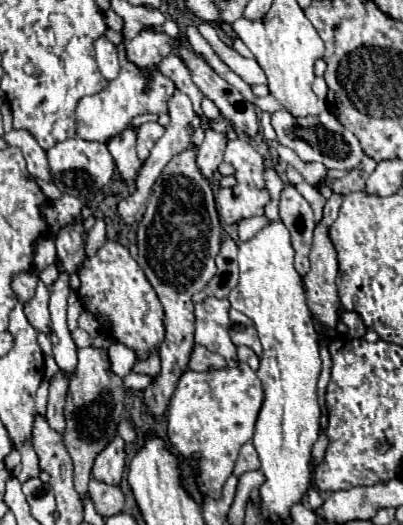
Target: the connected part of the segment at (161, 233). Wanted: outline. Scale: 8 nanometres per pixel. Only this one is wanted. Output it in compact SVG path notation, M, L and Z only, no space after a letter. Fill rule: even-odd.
M190 146L186 152L174 156L168 166L162 170L162 176L158 178L158 182L154 184L154 194L150 196L146 208L144 208L144 216L138 222L138 266L144 270L148 282L152 284L152 288L156 290L160 304L164 308L164 340L160 344L160 358L162 358L162 372L158 374L156 382L152 386L148 386L144 390L144 402L148 406L148 410L154 416L164 416L168 402L176 390L176 382L180 378L180 374L188 368L188 360L190 360L190 352L194 346L194 304L192 304L192 296L200 290L204 290L204 286L210 282L210 278L216 274L216 264L214 258L220 250L220 220L218 220L218 212L214 208L214 196L212 196L212 188L208 184L208 180L200 174L198 166L196 166L196 148Z

